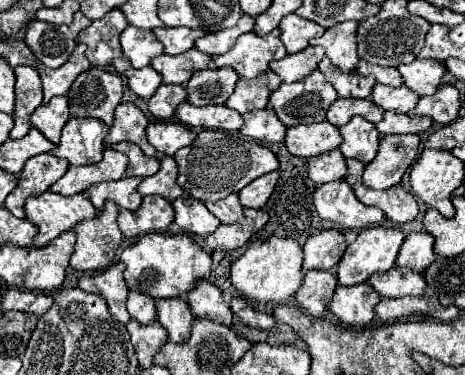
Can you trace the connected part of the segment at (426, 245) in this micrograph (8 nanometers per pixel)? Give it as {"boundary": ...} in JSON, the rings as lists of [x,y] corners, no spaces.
{"boundary":[[[413,232],[405,238],[401,246],[397,266],[405,266],[415,272],[425,272],[435,258],[437,254],[433,252],[433,236],[427,232]]]}

